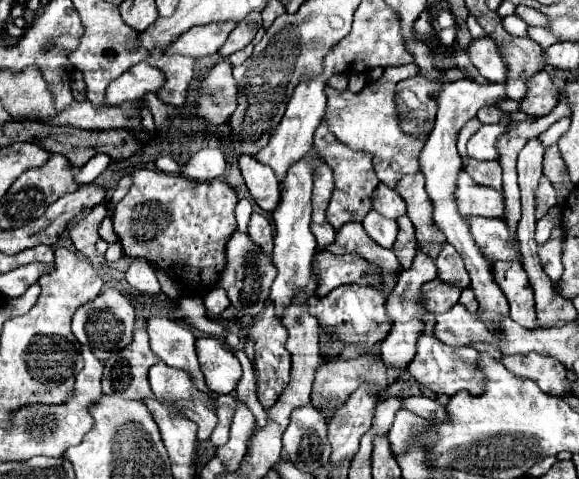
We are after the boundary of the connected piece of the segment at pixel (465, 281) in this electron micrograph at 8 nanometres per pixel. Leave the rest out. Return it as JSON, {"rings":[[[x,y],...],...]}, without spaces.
{"rings":[[[445,243],[441,255],[435,261],[437,265],[437,279],[441,279],[447,285],[455,285],[459,289],[467,289],[471,285],[469,273],[461,261],[461,255],[453,249],[453,245]]]}

